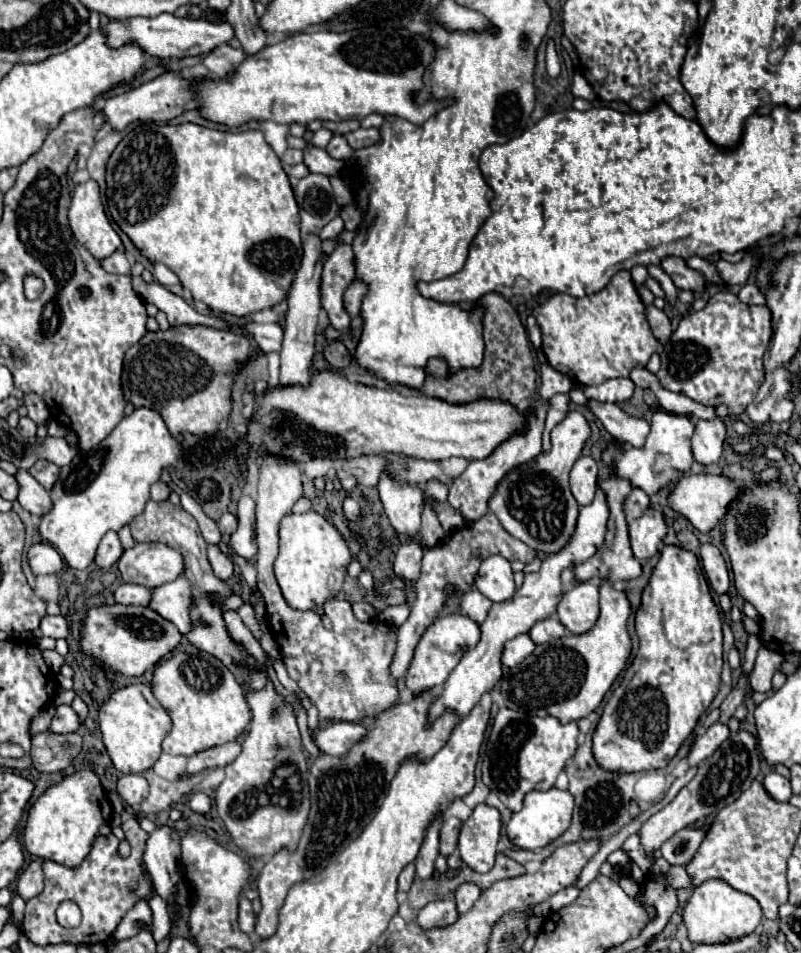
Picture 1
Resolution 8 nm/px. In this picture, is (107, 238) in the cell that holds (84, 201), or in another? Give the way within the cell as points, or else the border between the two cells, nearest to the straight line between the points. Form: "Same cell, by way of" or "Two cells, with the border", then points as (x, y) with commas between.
Same cell, by way of (92, 221)

